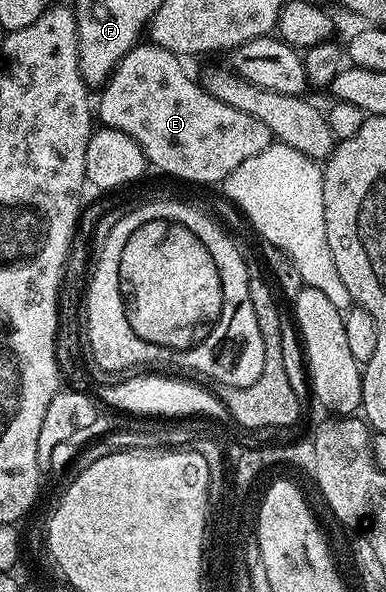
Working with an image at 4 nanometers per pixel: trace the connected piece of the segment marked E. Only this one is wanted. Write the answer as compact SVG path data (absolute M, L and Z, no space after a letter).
M141 42L125 54L112 72L108 83L98 92L98 120L105 128L122 130L130 134L142 150L153 169L165 172L168 176L177 176L180 180L189 180L192 184L219 185L231 172L238 170L246 158L262 154L274 143L271 130L258 118L218 102L204 89L203 83L191 80L188 76L176 72L172 76L174 55L168 49L151 42Z

